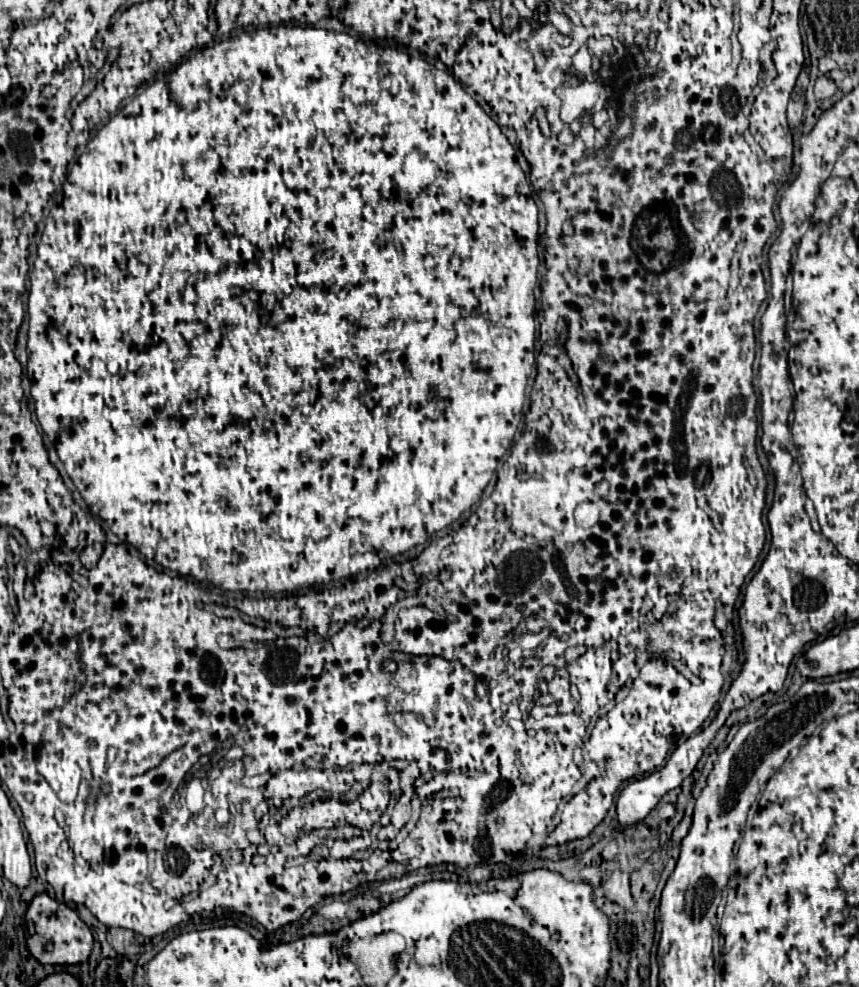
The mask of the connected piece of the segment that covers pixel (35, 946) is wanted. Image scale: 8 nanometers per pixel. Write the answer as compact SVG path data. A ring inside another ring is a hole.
M38 894L26 912L26 922L32 922L34 926L32 936L28 938L28 950L40 964L72 966L72 964L82 964L88 960L92 952L92 932L80 920L80 916L66 904L52 900L48 894ZM48 942L52 942L54 946L52 952L44 952L44 944Z

